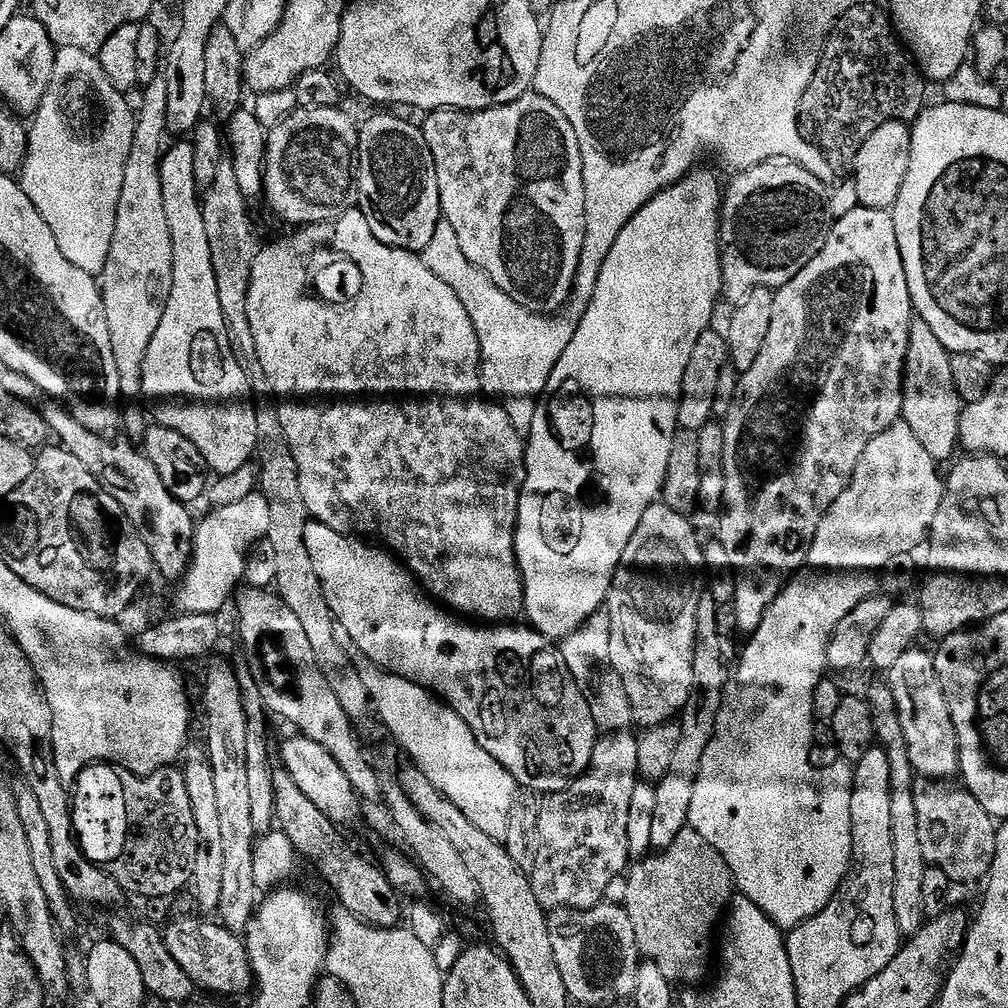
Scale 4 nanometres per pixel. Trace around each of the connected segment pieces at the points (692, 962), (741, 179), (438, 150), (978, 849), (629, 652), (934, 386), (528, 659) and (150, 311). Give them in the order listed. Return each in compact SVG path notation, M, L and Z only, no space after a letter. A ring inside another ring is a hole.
M687 827L669 848L657 851L637 864L640 865L637 868L635 865L627 873L630 894L626 907L630 922L634 922L634 934L641 957L656 963L658 970L662 970L662 974L673 985L699 985L696 983L707 974L712 964L712 935L716 932L716 923L719 920L721 923L734 899L734 877L726 858L722 858L722 854L718 854L718 850L714 850L714 846L710 846L702 834Z
M765 160L763 164L746 168L735 173L732 181L727 181L722 192L722 203L720 206L720 265L724 275L724 292L727 295L743 298L759 288L771 288L773 290L781 288L786 282L790 282L796 277L804 267L820 253L822 246L826 242L830 231L830 217L828 214L828 202L826 199L826 186L810 170L806 170L794 160Z
M525 94L514 102L483 108L477 112L462 112L455 108L440 108L437 112L429 112L423 117L424 137L430 146L430 154L434 154L434 166L438 174L438 194L442 219L454 226L454 234L458 234L458 246L462 246L462 254L474 262L494 283L514 302L526 306L529 312L555 314L568 303L572 290L576 286L576 271L582 254L584 239L588 233L588 211L586 210L586 186L582 178L582 150L578 146L578 134L574 134L574 126L570 126L566 114L550 102L550 98L539 94Z
M917 779L912 787L914 806L918 810L918 839L922 842L922 854L929 865L946 873L953 885L972 884L975 880L983 881L994 862L994 846L996 845L997 821L989 812L982 810L978 798L968 793L967 788L957 786L948 780Z
M666 503L650 505L646 514L642 514L642 522L638 522L638 530L634 530L634 538L630 538L622 554L608 594L606 611L610 618L610 662L626 686L633 721L644 728L667 724L679 717L694 686L698 606L706 580L700 577L700 572L705 571L702 540L696 537L688 520L691 519L685 513L676 512Z
M922 319L912 321L906 362L904 363L903 423L910 426L914 438L922 442L926 454L938 462L951 461L960 443L960 414L962 401L955 388L952 355L938 342L934 330ZM952 456L952 457L951 457Z
M309 519L304 541L306 542L306 550L314 562L314 570L318 574L318 582L322 582L322 590L326 594L326 602L330 606L332 617L336 619L343 635L347 639L348 636L352 639L353 646L360 651L359 655L363 659L372 661L372 663L384 669L385 672L392 672L403 680L420 684L423 688L428 689L429 692L442 698L448 707L455 710L463 718L466 726L470 726L470 730L474 734L474 738L482 746L482 750L486 750L491 754L516 779L517 785L521 789L535 794L561 792L584 774L594 758L594 746L598 739L596 719L592 717L588 699L582 694L578 682L574 682L574 678L570 674L570 666L566 666L566 658L549 636L544 636L531 626L512 628L516 626L508 622L500 622L495 626L481 626L479 623L469 622L467 619L445 610L435 599L429 597L428 593L418 583L417 577L413 576L391 551L385 550L367 539L343 536L338 534L338 530L330 530L330 526L326 526L317 520Z
M163 74L153 75L143 85L144 97L138 104L135 117L134 142L130 146L130 158L126 158L126 175L122 178L122 198L118 198L118 214L114 226L114 242L110 242L110 258L102 273L102 291L106 306L106 326L110 326L110 346L114 346L114 362L118 366L120 395L125 401L143 393L142 366L146 362L146 350L162 322L162 314L168 305L170 290L174 282L174 242L170 234L170 222L166 218L166 202L162 198L160 162L165 151L164 132L169 131L166 110L167 78Z

